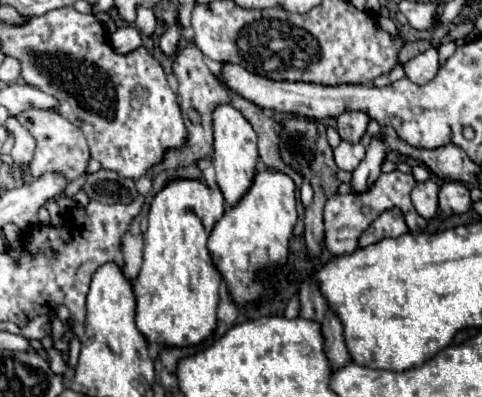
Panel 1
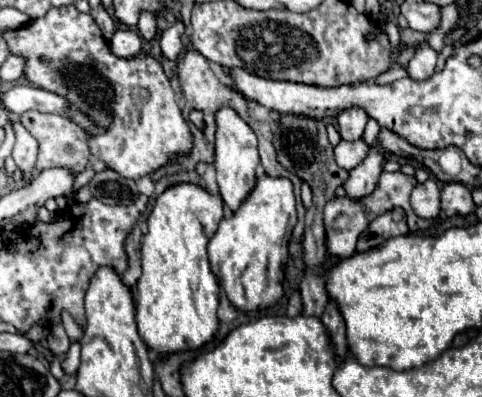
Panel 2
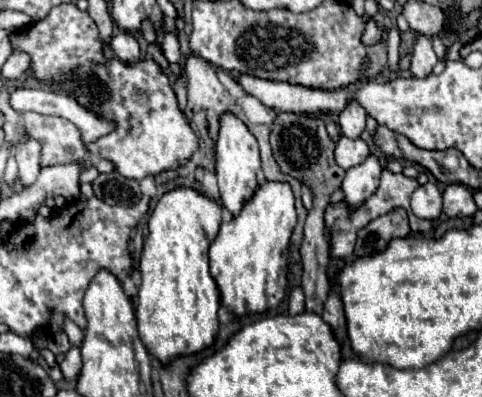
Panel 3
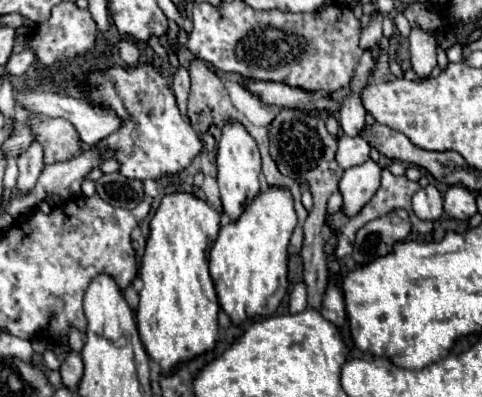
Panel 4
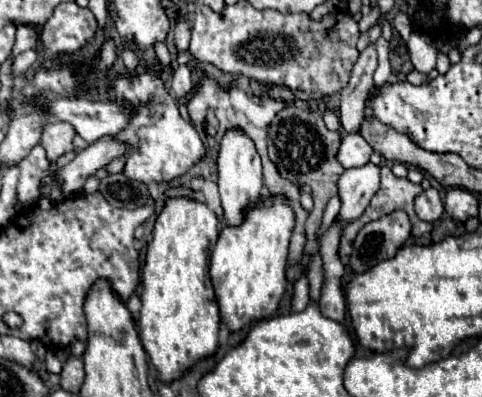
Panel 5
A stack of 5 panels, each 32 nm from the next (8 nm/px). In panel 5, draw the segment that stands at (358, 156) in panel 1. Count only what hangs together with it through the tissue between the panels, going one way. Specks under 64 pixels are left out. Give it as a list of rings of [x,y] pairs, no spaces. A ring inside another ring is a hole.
[[[344,134],[336,158],[344,168],[354,168],[364,166],[370,160],[370,154],[372,146],[360,134]]]

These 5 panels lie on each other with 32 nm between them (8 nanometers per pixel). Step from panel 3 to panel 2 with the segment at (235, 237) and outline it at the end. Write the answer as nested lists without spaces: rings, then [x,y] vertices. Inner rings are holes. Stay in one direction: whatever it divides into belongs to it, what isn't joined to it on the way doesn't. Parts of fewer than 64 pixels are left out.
[[[262,174],[238,210],[222,218],[208,242],[212,272],[220,278],[230,304],[242,312],[272,306],[282,296],[288,242],[296,226],[294,186],[288,178]]]

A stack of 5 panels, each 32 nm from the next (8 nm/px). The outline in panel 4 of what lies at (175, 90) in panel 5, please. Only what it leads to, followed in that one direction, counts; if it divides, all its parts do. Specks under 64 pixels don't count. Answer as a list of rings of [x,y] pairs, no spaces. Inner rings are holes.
[[[182,66],[179,67],[173,78],[171,89],[176,97],[180,113],[182,116],[187,117],[187,101],[190,91],[190,76],[186,68]]]

